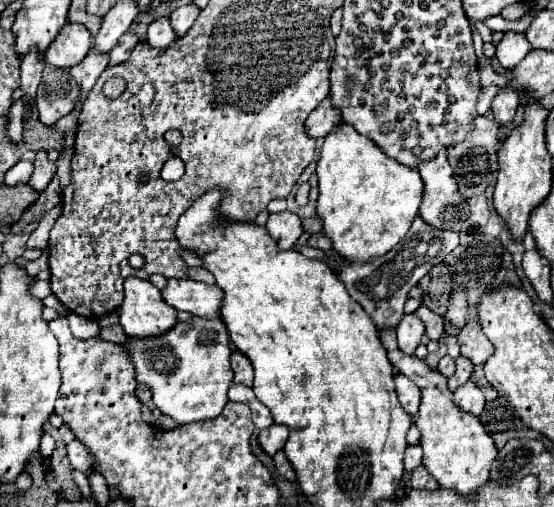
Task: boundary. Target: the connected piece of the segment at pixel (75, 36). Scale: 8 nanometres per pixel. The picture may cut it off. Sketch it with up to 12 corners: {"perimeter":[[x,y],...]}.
{"perimeter":[[66,22],[44,60],[72,68],[92,46],[86,26]]}

